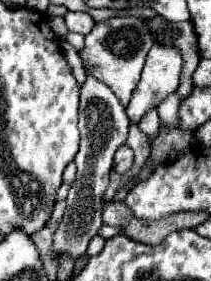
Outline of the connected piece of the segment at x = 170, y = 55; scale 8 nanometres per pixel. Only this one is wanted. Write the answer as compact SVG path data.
M156 43L150 49L140 83L134 89L130 105L126 107L126 115L132 123L138 123L148 109L154 109L162 99L178 89L182 65L184 61L176 47L164 47Z

